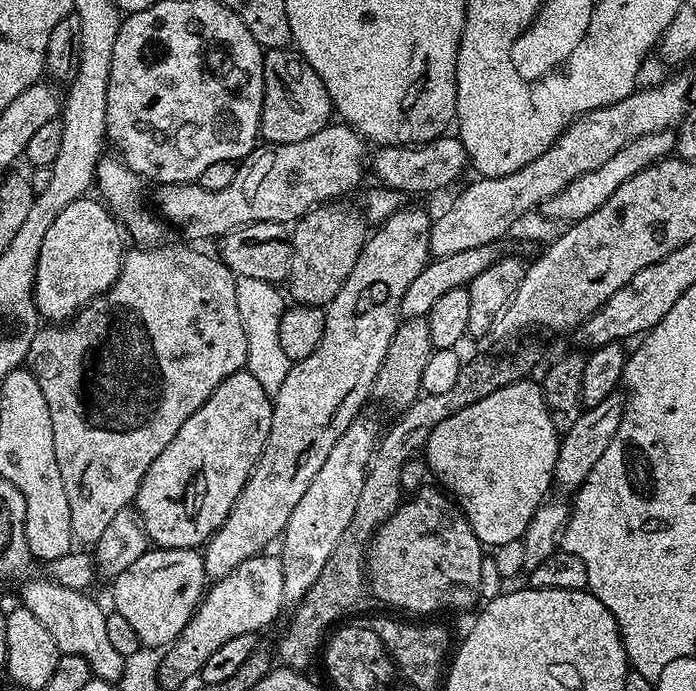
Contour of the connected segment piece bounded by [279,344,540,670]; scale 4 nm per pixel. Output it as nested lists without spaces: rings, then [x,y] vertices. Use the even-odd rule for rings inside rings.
[[[524,344],[521,346],[517,352],[512,352],[509,356],[500,356],[495,360],[492,356],[480,356],[477,360],[472,360],[469,362],[461,363],[460,369],[458,370],[458,378],[454,382],[454,387],[451,390],[446,390],[442,394],[430,394],[429,396],[421,395],[420,399],[415,400],[415,402],[408,408],[403,409],[399,413],[400,416],[392,424],[392,429],[385,431],[380,437],[380,443],[376,445],[376,453],[372,455],[372,461],[368,464],[368,473],[366,478],[362,482],[362,494],[358,497],[358,506],[354,510],[354,518],[350,518],[350,526],[346,526],[345,532],[342,534],[342,538],[338,538],[338,546],[334,546],[334,554],[330,554],[329,560],[326,562],[326,566],[322,566],[322,574],[318,574],[318,582],[314,582],[314,586],[310,586],[310,590],[306,590],[306,594],[301,598],[300,603],[295,605],[294,611],[296,612],[292,616],[292,621],[288,624],[288,629],[284,632],[284,637],[280,640],[280,660],[279,663],[285,668],[295,668],[297,670],[308,670],[308,667],[312,664],[312,659],[317,659],[318,653],[321,651],[322,645],[326,640],[326,633],[335,625],[337,622],[335,620],[340,620],[343,618],[347,612],[352,612],[360,603],[364,600],[364,592],[366,596],[366,557],[368,555],[368,546],[372,543],[372,535],[379,530],[380,527],[386,522],[386,518],[390,518],[390,514],[394,514],[394,510],[400,507],[402,503],[402,489],[400,487],[400,477],[402,475],[402,466],[407,460],[415,457],[417,453],[421,451],[427,445],[430,434],[434,430],[434,426],[438,426],[438,422],[446,422],[446,418],[450,418],[450,414],[458,414],[458,410],[466,410],[466,406],[474,406],[474,402],[482,402],[482,398],[486,398],[486,394],[494,394],[494,390],[502,390],[502,386],[510,386],[514,382],[531,377],[533,375],[532,371],[536,368],[536,363],[540,360],[540,348],[536,344]]]

